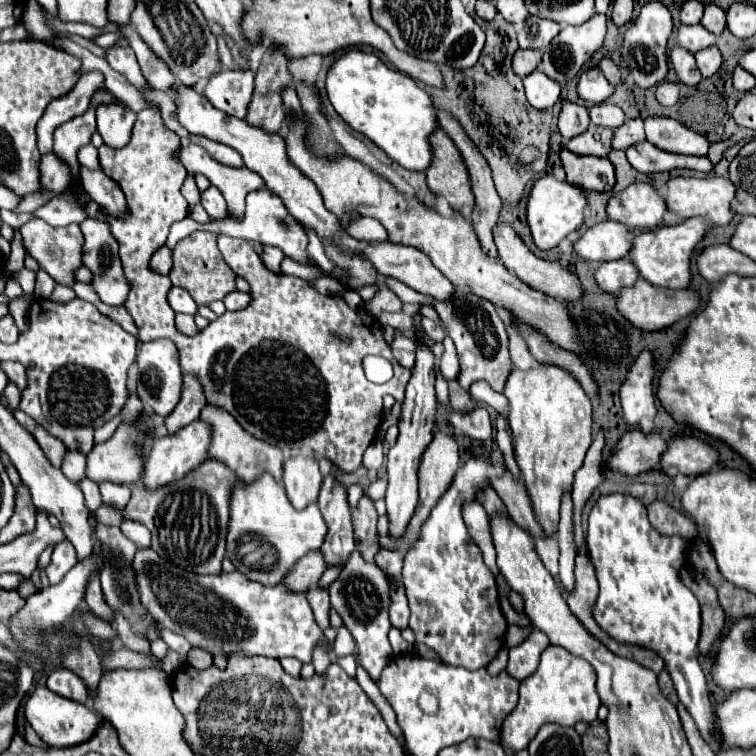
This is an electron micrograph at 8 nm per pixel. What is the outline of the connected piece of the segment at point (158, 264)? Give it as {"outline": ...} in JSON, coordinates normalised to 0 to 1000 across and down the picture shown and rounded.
{"outline":[[[212,327],[204,337],[201,337],[201,345],[198,345],[198,353],[214,364],[222,364],[225,356],[228,356],[228,329],[222,327]]]}

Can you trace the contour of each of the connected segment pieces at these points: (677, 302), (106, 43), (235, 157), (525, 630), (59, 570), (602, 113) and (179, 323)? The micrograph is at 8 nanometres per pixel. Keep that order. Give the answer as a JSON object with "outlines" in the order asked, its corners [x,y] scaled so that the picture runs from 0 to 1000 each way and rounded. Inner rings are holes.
{"outlines":[[[[844,369],[839,380],[823,382],[817,388],[817,411],[820,417],[825,417],[836,430],[841,430],[841,435],[847,438],[873,438],[905,419],[910,419],[921,406],[923,406],[923,390],[913,382],[905,385],[878,385],[873,380],[860,377],[852,369]]],[[[153,33],[153,38],[151,38],[151,41],[153,41],[153,44],[138,44],[138,46],[127,49],[127,52],[123,54],[135,63],[143,63],[148,61],[153,54],[163,50],[159,44],[156,44],[156,33]]],[[[251,179],[251,187],[267,192],[270,197],[275,197],[275,202],[278,202],[286,213],[291,213],[291,216],[296,216],[296,218],[304,218],[304,221],[320,221],[320,218],[323,218],[317,202],[310,200],[310,197],[304,197],[304,194],[299,194],[299,192],[294,192],[294,189],[278,187],[275,181],[267,181],[267,179]]],[[[672,829],[667,856],[669,856],[669,858],[677,858],[677,856],[688,853],[698,840],[701,840],[701,829]]],[[[82,716],[71,724],[69,742],[61,750],[61,761],[66,766],[66,774],[74,774],[95,750],[101,747],[101,729],[95,718]]],[[[794,136],[780,142],[780,157],[786,165],[804,168],[804,171],[817,171],[825,163],[825,147],[810,136]]],[[[233,417],[233,433],[243,443],[259,443],[262,440],[257,419],[251,419],[251,417]]]]}

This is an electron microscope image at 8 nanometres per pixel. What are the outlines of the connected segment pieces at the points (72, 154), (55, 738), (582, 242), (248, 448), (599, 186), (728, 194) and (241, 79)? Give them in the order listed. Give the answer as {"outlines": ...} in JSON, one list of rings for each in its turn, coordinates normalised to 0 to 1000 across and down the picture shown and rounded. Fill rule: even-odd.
{"outlines":[[[[119,142],[111,152],[103,152],[87,163],[82,163],[79,168],[74,168],[71,173],[71,200],[79,210],[85,210],[93,221],[95,229],[101,234],[101,239],[93,247],[103,247],[103,210],[101,210],[101,200],[111,192],[119,189],[122,176],[127,173],[127,152],[124,152],[127,142]]],[[[63,909],[45,911],[42,922],[34,930],[34,951],[63,988],[98,988],[98,985],[114,983],[116,978],[122,978],[122,970],[127,970],[130,962],[135,959],[135,951],[119,935],[114,935],[111,930],[79,922],[69,917]]],[[[799,292],[799,295],[780,300],[759,321],[759,332],[775,348],[825,343],[833,332],[831,308],[833,308],[831,300],[825,300],[815,292]]],[[[272,536],[265,554],[270,554],[270,560],[280,560],[280,586],[275,594],[275,604],[302,615],[323,639],[339,636],[347,626],[357,626],[365,636],[373,636],[373,597],[365,589],[333,578],[315,562],[315,557],[304,546],[299,546],[296,541],[291,544],[291,538]]],[[[743,194],[741,213],[754,245],[765,245],[772,253],[810,253],[815,239],[812,221],[802,208],[767,208]]],[[[892,234],[884,239],[881,274],[902,292],[913,287],[931,287],[942,298],[963,298],[968,292],[966,269],[974,258],[974,247],[963,234]]],[[[310,91],[291,94],[288,99],[283,99],[270,118],[270,128],[299,152],[323,157],[333,131],[333,120],[336,120],[336,94]]]]}

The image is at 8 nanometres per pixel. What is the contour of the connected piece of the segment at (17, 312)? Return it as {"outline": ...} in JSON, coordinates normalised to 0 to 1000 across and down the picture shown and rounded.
{"outline":[[[29,397],[12,398],[12,414],[16,417],[25,440],[36,434],[38,402]]]}

